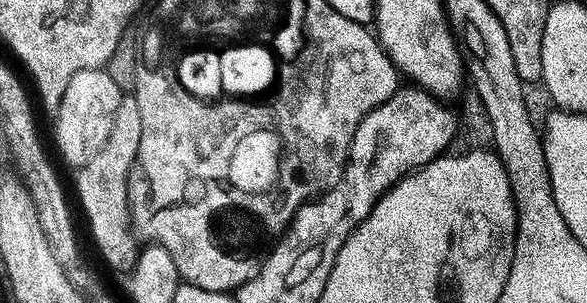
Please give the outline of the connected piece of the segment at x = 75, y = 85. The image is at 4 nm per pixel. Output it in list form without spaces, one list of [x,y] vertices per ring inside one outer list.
[[[105,68],[84,69],[75,73],[68,81],[63,100],[55,107],[57,123],[53,126],[53,134],[57,137],[58,152],[73,168],[84,166],[87,160],[91,160],[91,156],[99,152],[99,148],[103,148],[111,132],[113,113],[115,108],[119,108],[119,100],[122,97],[119,86]]]

